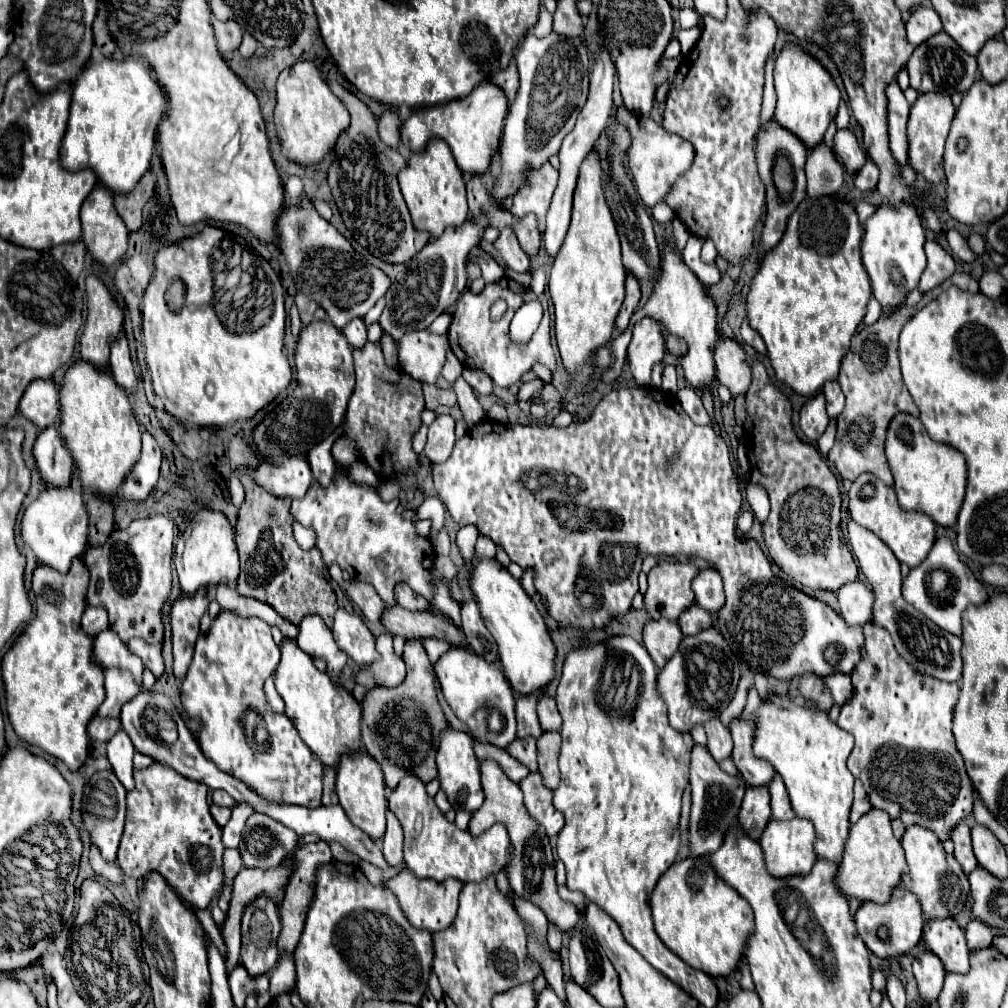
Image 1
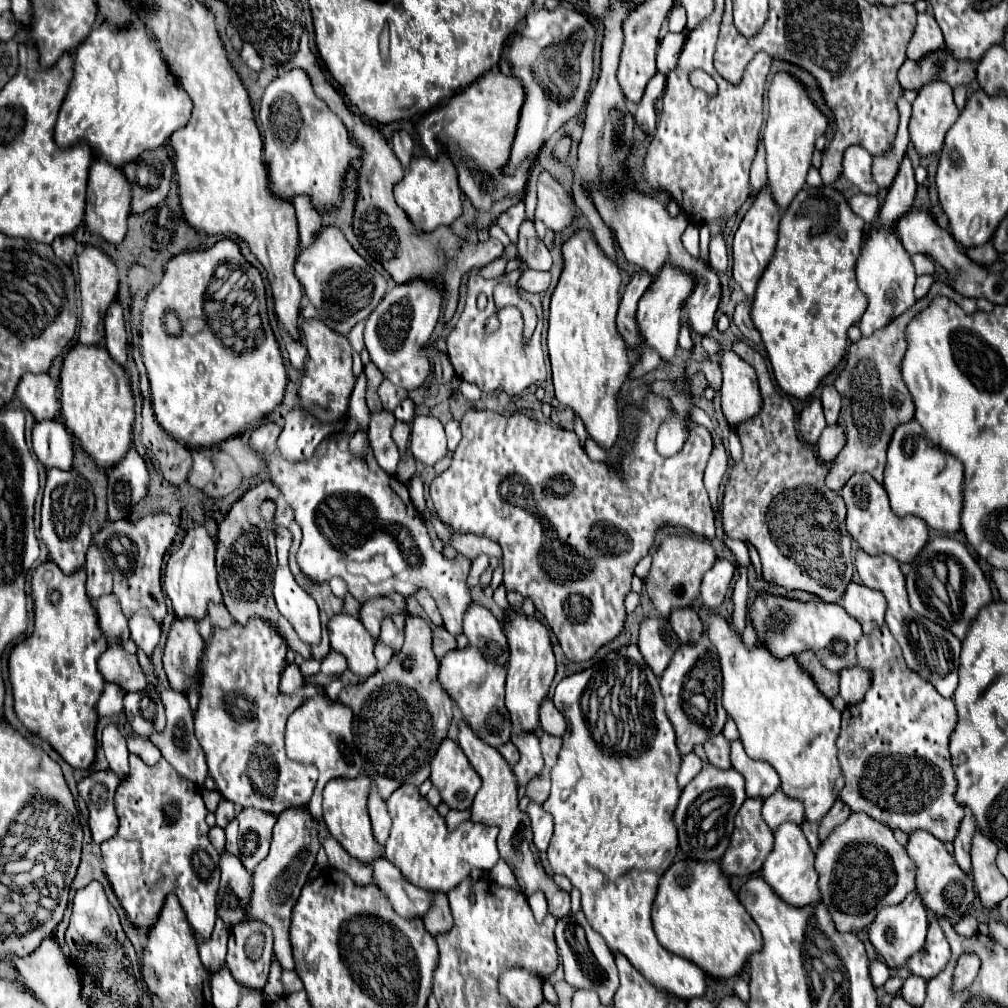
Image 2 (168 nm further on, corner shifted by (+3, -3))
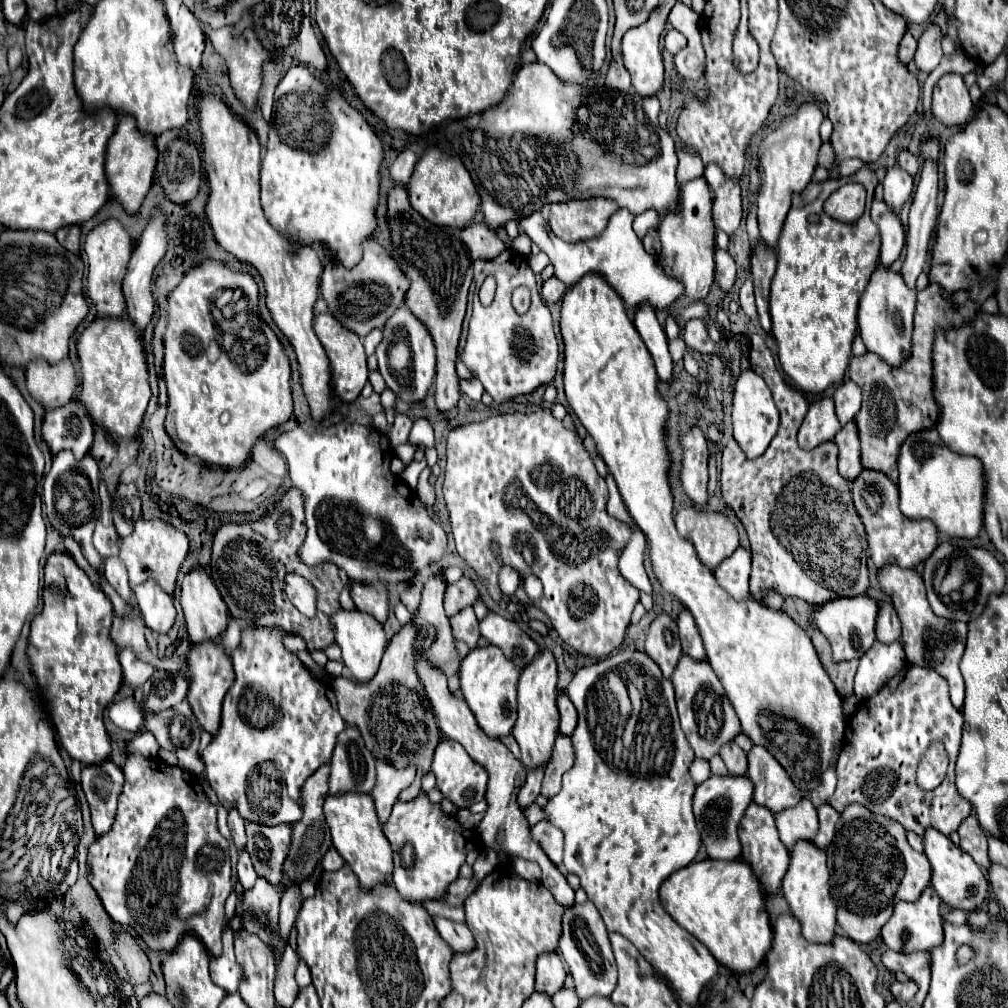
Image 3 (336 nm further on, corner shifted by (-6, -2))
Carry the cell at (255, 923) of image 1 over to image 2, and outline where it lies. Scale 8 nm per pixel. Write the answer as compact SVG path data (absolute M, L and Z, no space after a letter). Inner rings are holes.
M248 921L230 931L226 967L242 987L262 991L272 961L272 931L266 923ZM250 953L254 959L250 959Z

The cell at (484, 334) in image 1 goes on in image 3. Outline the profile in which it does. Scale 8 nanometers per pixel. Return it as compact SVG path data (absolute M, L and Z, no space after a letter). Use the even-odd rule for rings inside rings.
M505 250L493 260L475 262L475 284L483 284L487 276L497 280L497 292L491 306L481 306L477 294L473 300L473 316L469 322L467 344L461 352L461 360L493 396L497 404L507 402L519 394L529 394L537 386L547 384L555 376L557 366L557 340L553 334L551 312L537 290L537 276L529 268L527 260L515 252ZM517 286L531 290L531 308L525 314L517 314L511 306L511 294Z

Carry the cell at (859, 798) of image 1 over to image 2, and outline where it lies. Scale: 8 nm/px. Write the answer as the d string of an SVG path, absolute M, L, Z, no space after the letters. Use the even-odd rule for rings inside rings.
M836 801L836 803L832 805L832 809L822 817L822 821L820 821L820 825L818 825L818 839L824 841L826 835L828 835L836 825L840 825L850 813L852 813L852 811L850 811L844 803L838 803L838 801Z

